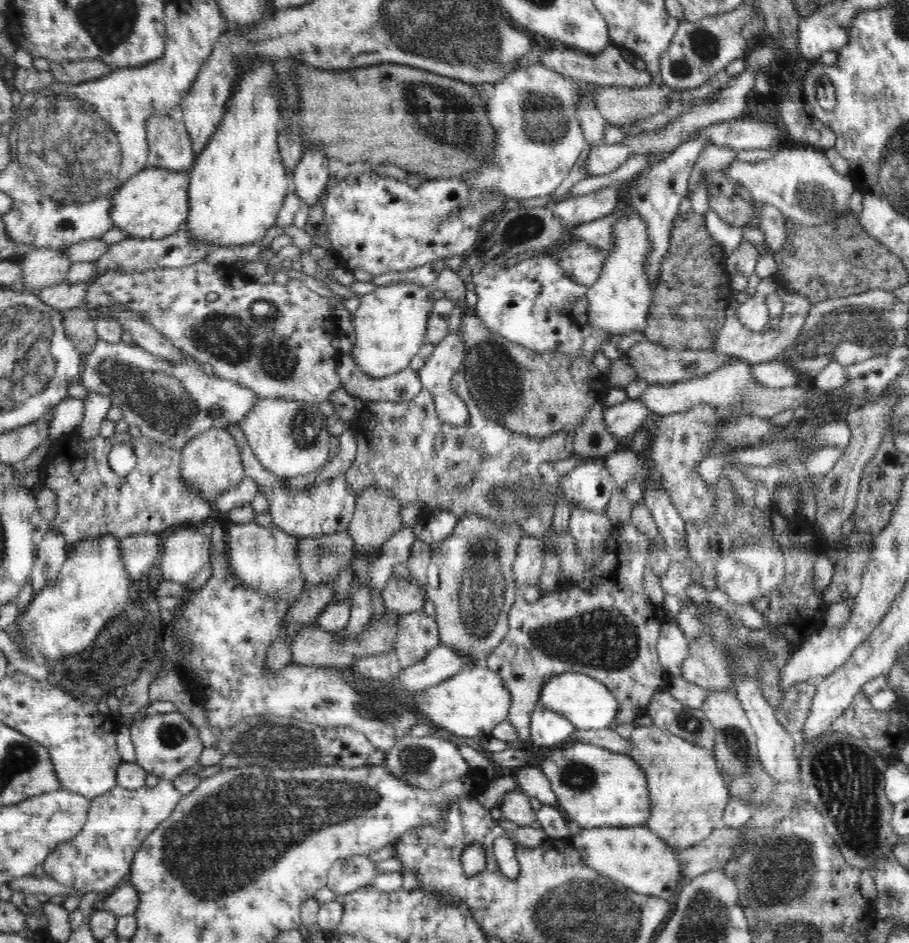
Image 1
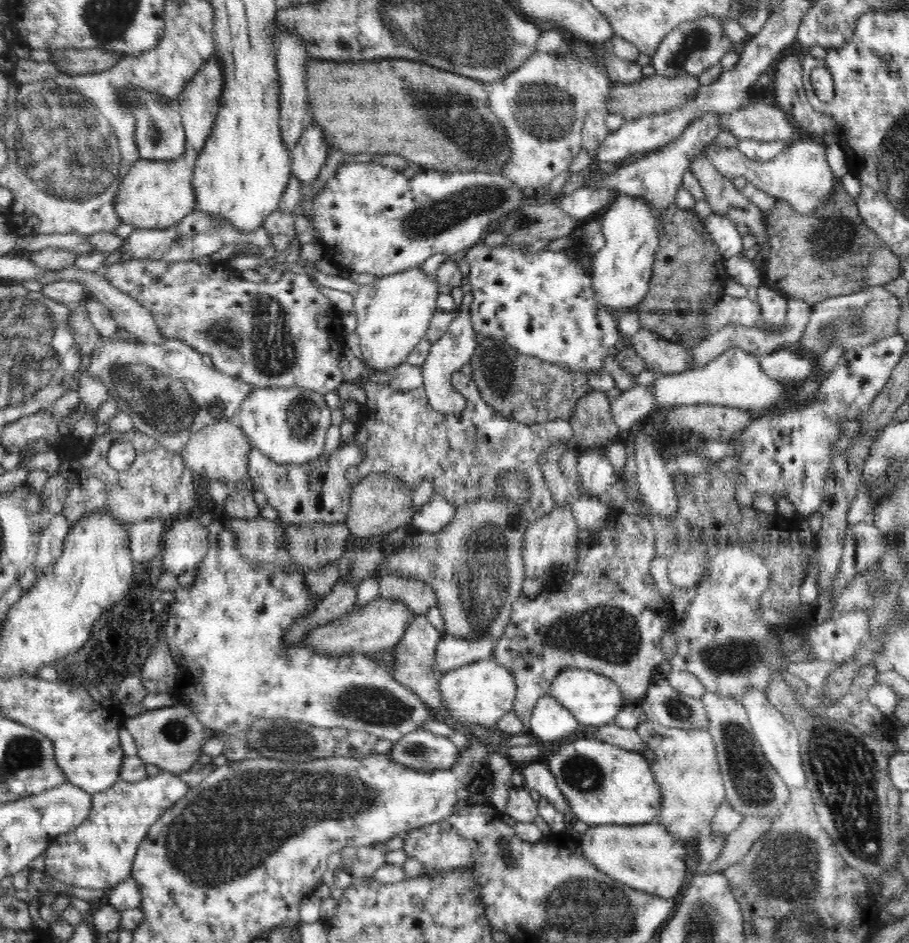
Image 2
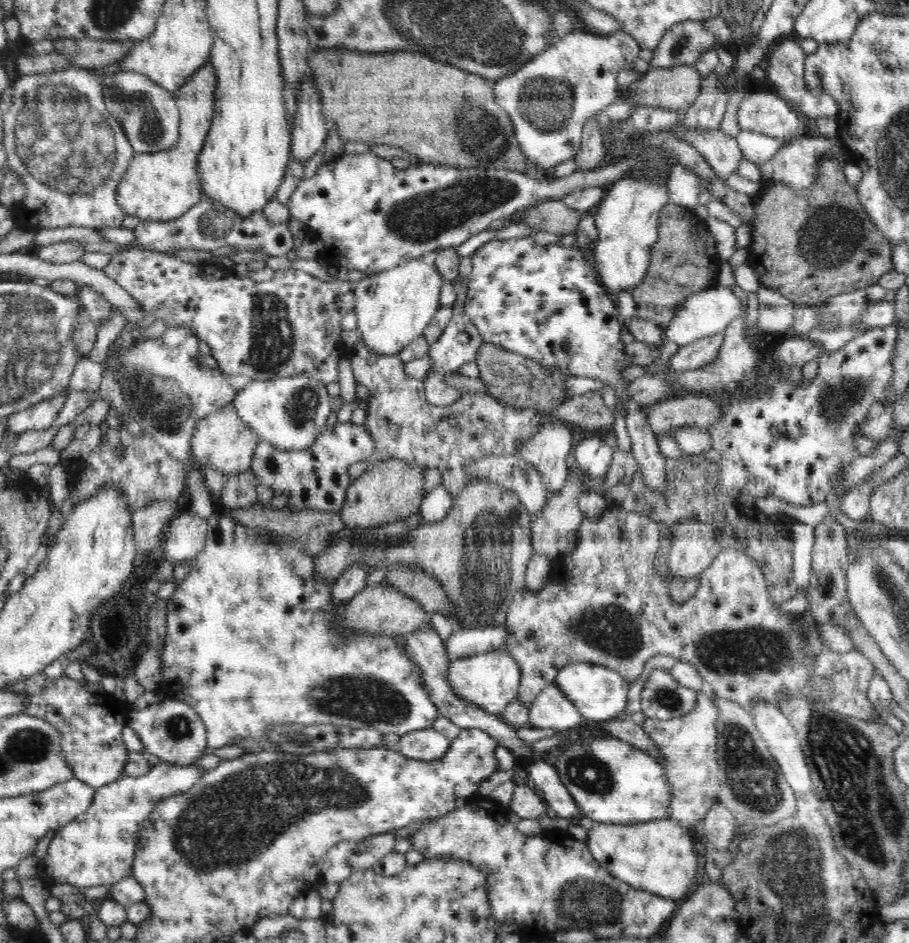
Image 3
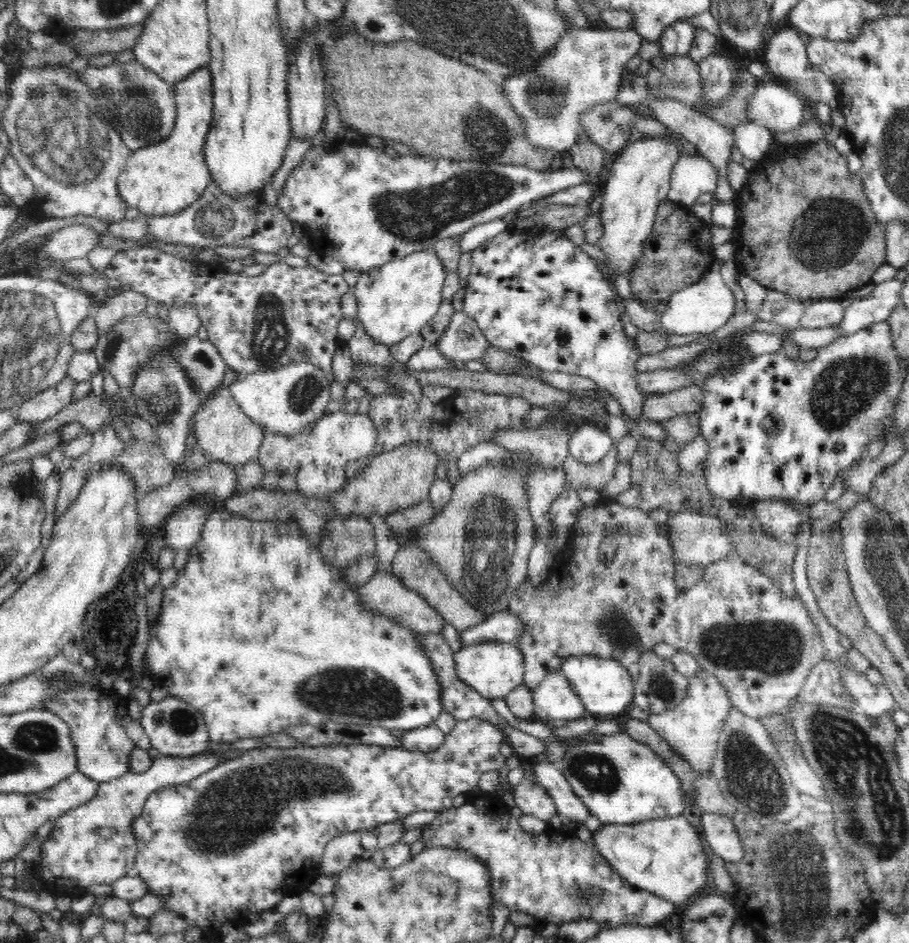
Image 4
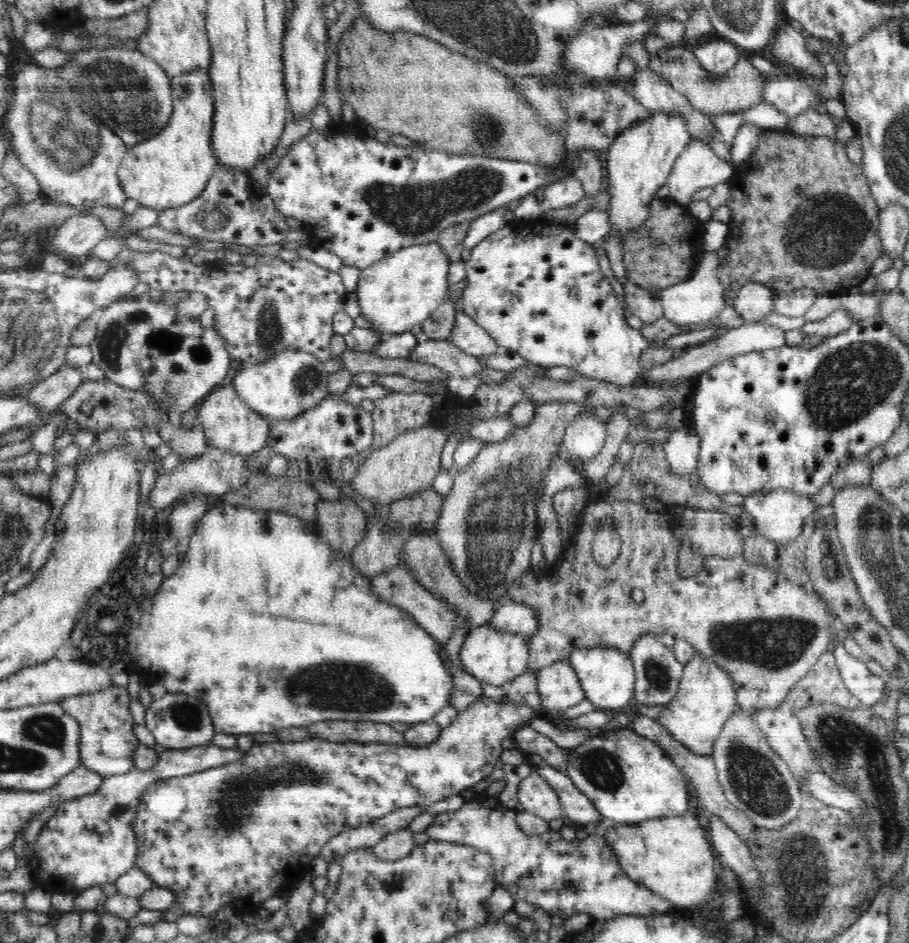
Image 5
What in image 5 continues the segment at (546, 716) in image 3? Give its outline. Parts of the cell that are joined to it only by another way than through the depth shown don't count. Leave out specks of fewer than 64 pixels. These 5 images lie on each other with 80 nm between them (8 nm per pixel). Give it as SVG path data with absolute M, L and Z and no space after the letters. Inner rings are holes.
M562 659L537 672L538 695L542 697L542 711L545 714L561 714L576 706L585 698L578 675L568 659Z

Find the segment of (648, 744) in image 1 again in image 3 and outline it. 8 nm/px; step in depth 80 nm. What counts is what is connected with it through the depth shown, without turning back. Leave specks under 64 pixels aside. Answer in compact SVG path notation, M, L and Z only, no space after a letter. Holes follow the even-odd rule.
M703 682L704 688L697 690L695 707L683 717L668 720L647 718L642 724L642 730L650 735L653 751L666 770L668 781L673 789L670 802L669 820L678 821L687 832L693 833L698 822L706 818L706 814L719 802L720 787L718 787L719 764L717 763L716 718L718 707L712 696L717 696L709 688L708 682Z

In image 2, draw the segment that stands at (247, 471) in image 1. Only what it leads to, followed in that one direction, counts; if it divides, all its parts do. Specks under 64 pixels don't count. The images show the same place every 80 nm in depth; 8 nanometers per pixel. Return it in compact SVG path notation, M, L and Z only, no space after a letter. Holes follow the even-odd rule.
M356 437L348 442L342 440L333 455L325 460L320 455L318 459L297 465L276 463L258 448L252 448L248 452L247 474L253 479L254 490L264 492L268 503L277 509L280 524L309 525L318 521L344 523L350 510L352 494L346 471L364 460L364 451L358 446Z

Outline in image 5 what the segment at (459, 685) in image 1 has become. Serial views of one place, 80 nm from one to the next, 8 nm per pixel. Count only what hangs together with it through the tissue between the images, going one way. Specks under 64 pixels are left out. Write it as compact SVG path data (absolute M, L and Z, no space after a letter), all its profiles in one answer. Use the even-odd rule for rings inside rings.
M490 623L474 626L468 631L468 635L459 651L462 670L478 679L480 684L492 684L502 686L510 682L516 676L520 676L528 668L528 638L516 633L498 631L490 627Z

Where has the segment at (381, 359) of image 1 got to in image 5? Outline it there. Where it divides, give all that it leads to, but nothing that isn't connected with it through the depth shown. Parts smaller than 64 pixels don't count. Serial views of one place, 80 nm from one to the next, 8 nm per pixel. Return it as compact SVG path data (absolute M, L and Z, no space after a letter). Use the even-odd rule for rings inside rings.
M437 240L392 252L361 270L356 292L361 315L384 338L410 332L415 325L428 320L446 301L450 265L446 251L442 251Z

